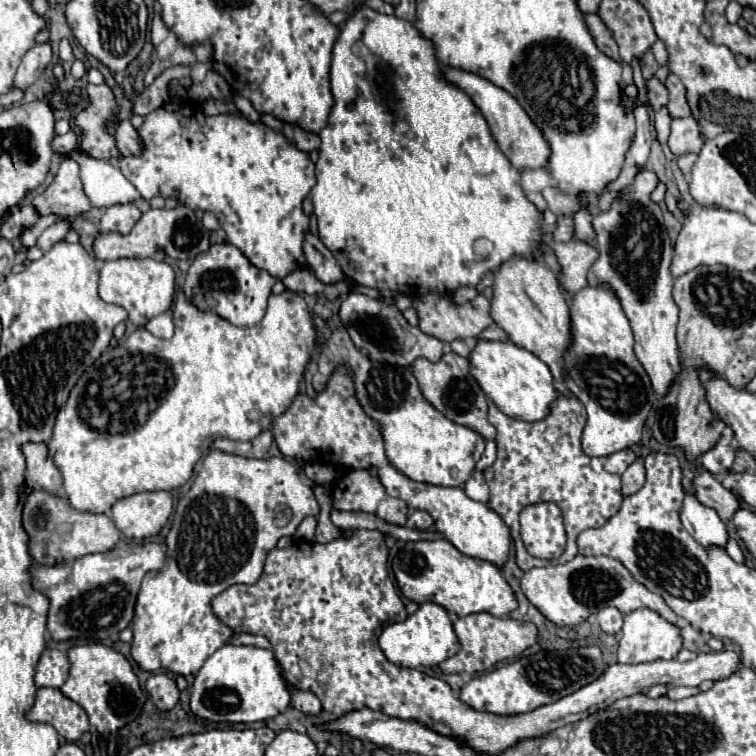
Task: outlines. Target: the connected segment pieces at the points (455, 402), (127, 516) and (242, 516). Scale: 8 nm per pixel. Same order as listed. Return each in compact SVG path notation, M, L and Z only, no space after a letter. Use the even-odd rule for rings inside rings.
M444 353L438 363L432 363L428 359L416 359L412 365L412 371L414 371L414 377L418 379L424 399L436 411L440 411L444 417L448 417L450 421L454 421L458 425L474 429L484 439L494 439L496 429L486 419L486 407L488 407L486 395L480 389L480 385L476 383L476 379L470 375L468 365L470 365L468 359L464 359L456 353ZM466 377L468 377L468 397L466 397Z
M168 491L134 493L112 505L112 521L128 539L142 539L160 533L172 513Z
M222 451L208 453L190 491L178 501L166 537L164 567L142 579L132 621L134 661L144 671L164 667L184 677L196 675L206 657L232 637L232 629L212 613L212 597L234 583L258 581L264 559L278 539L294 535L304 517L318 513L314 487L284 457L246 459ZM282 505L290 515L286 525L276 525L276 511Z

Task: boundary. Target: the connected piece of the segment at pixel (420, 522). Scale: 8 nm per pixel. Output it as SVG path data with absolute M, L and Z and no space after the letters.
M416 509L416 511L412 511L412 513L410 513L410 517L408 517L408 521L406 521L406 527L426 531L426 529L430 529L430 527L432 527L432 523L434 523L434 521L432 521L432 517L430 517L426 511Z

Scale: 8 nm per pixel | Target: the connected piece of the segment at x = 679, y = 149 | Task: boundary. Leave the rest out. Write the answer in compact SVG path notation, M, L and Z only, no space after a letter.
M686 117L686 119L672 119L672 131L670 131L670 139L668 139L668 147L670 151L680 157L684 153L698 153L704 145L704 139L700 135L700 127L694 121L694 117Z

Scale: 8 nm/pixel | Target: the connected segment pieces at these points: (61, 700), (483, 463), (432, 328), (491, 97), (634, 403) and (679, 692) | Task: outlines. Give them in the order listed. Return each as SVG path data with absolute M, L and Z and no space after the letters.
M38 689L34 707L28 711L30 721L50 723L66 741L78 741L90 729L86 711L70 701L60 689Z
M486 441L486 451L482 453L480 461L476 463L478 471L484 471L486 467L490 467L496 461L496 443L494 441Z
M428 293L426 297L414 299L414 307L418 311L420 319L420 329L426 335L438 337L444 343L450 343L454 339L470 339L478 337L486 327L490 327L494 321L490 317L490 301L484 295L478 295L474 301L468 301L464 305L456 305L450 295L440 295L440 293Z
M446 69L446 79L454 85L458 85L462 91L466 91L470 95L470 99L474 101L474 105L482 111L482 115L486 117L492 137L498 143L500 151L510 159L512 167L516 167L518 171L522 169L546 169L548 159L550 159L550 147L546 143L546 139L542 137L542 131L532 123L532 119L526 115L526 111L520 107L520 103L506 93L504 89L496 87L494 83L490 83L488 79L476 75L476 73L468 73L468 71L460 71L460 69Z
M603 286L580 289L572 299L570 317L572 317L572 345L566 353L566 387L584 403L588 413L588 421L582 433L582 451L588 457L604 457L628 449L632 445L638 445L652 403L656 401L656 393L650 385L644 367L634 355L634 335L616 293Z
M670 687L666 697L668 699L686 699L686 697L692 697L696 695L700 689L698 687Z

